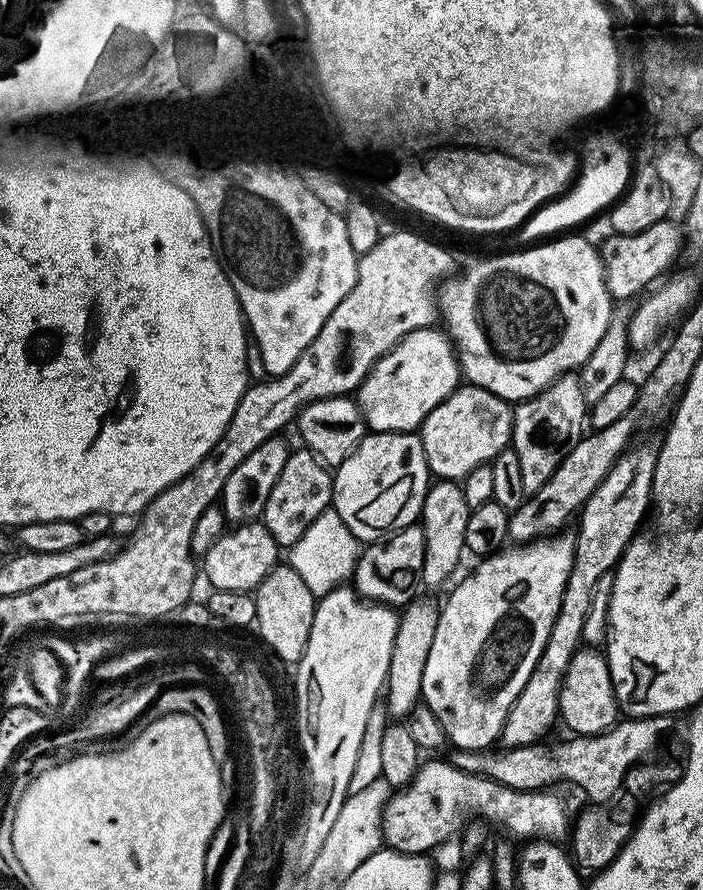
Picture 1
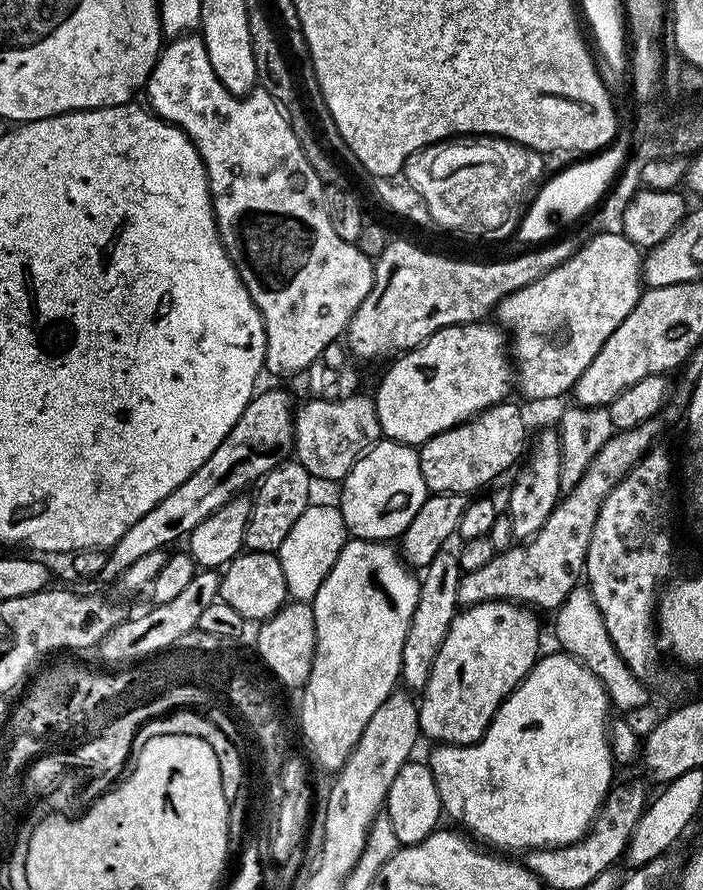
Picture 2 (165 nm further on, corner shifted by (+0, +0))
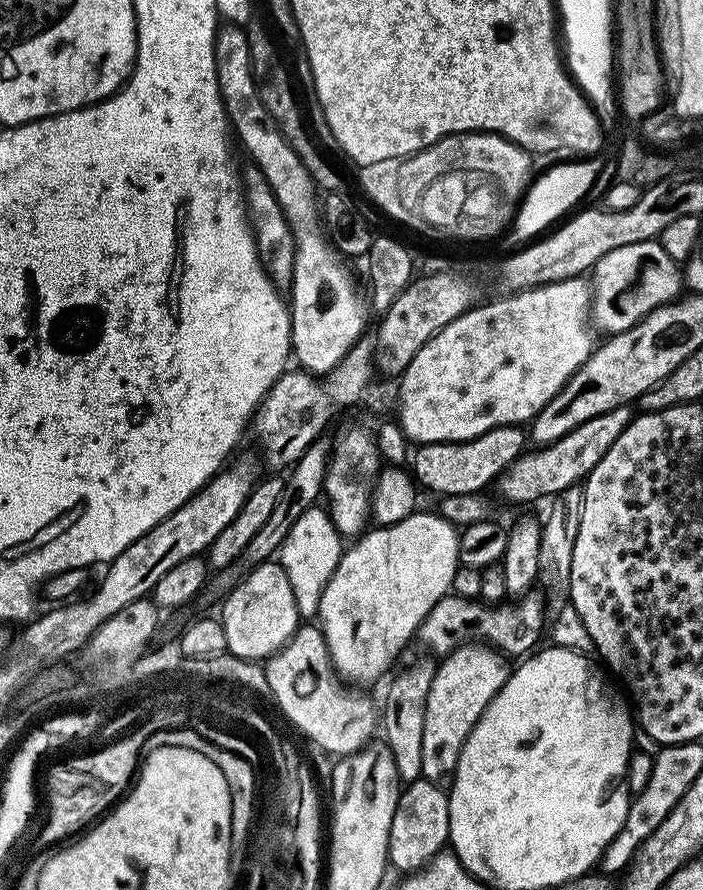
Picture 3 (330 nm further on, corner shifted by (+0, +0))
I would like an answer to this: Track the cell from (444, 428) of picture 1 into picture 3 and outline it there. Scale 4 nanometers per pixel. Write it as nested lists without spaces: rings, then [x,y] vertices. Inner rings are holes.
[[[507,424],[476,436],[473,440],[457,440],[446,444],[422,444],[411,457],[411,471],[421,485],[432,492],[448,495],[483,493],[488,483],[495,481],[525,451],[526,432],[523,427]]]

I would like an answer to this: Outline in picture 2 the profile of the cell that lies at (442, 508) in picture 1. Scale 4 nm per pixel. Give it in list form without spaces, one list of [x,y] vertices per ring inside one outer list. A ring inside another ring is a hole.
[[[451,550],[439,552],[430,561],[428,567],[423,569],[418,606],[414,606],[410,630],[406,634],[406,646],[402,646],[400,680],[405,689],[423,690],[430,678],[434,658],[450,630],[452,620],[458,614],[458,582],[461,575],[462,571],[457,560],[457,553],[451,552]]]

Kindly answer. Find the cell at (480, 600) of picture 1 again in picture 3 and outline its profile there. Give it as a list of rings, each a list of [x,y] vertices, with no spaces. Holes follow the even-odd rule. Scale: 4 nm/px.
[[[463,644],[437,663],[430,698],[426,698],[426,726],[422,726],[420,774],[423,779],[439,785],[451,781],[456,774],[462,746],[509,675],[509,661],[495,648],[482,644]]]

